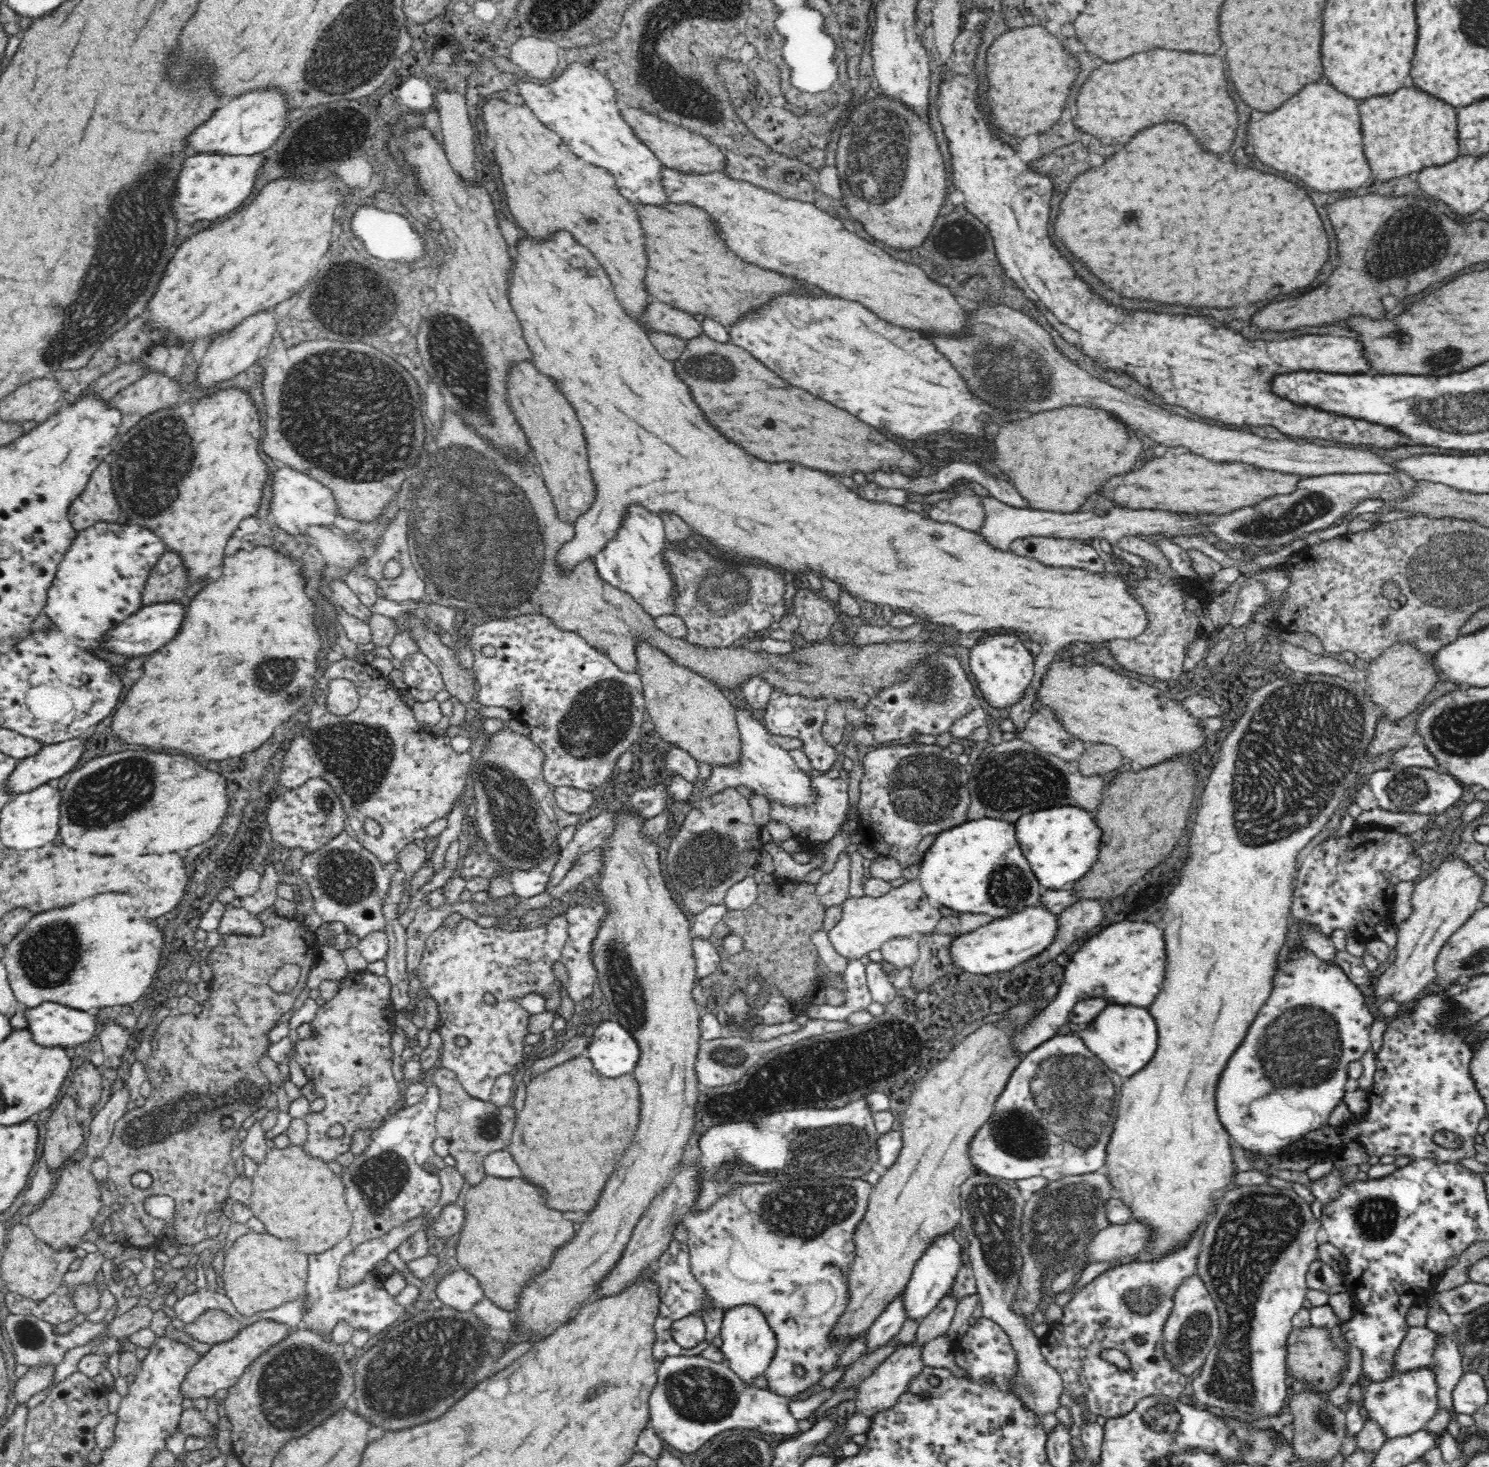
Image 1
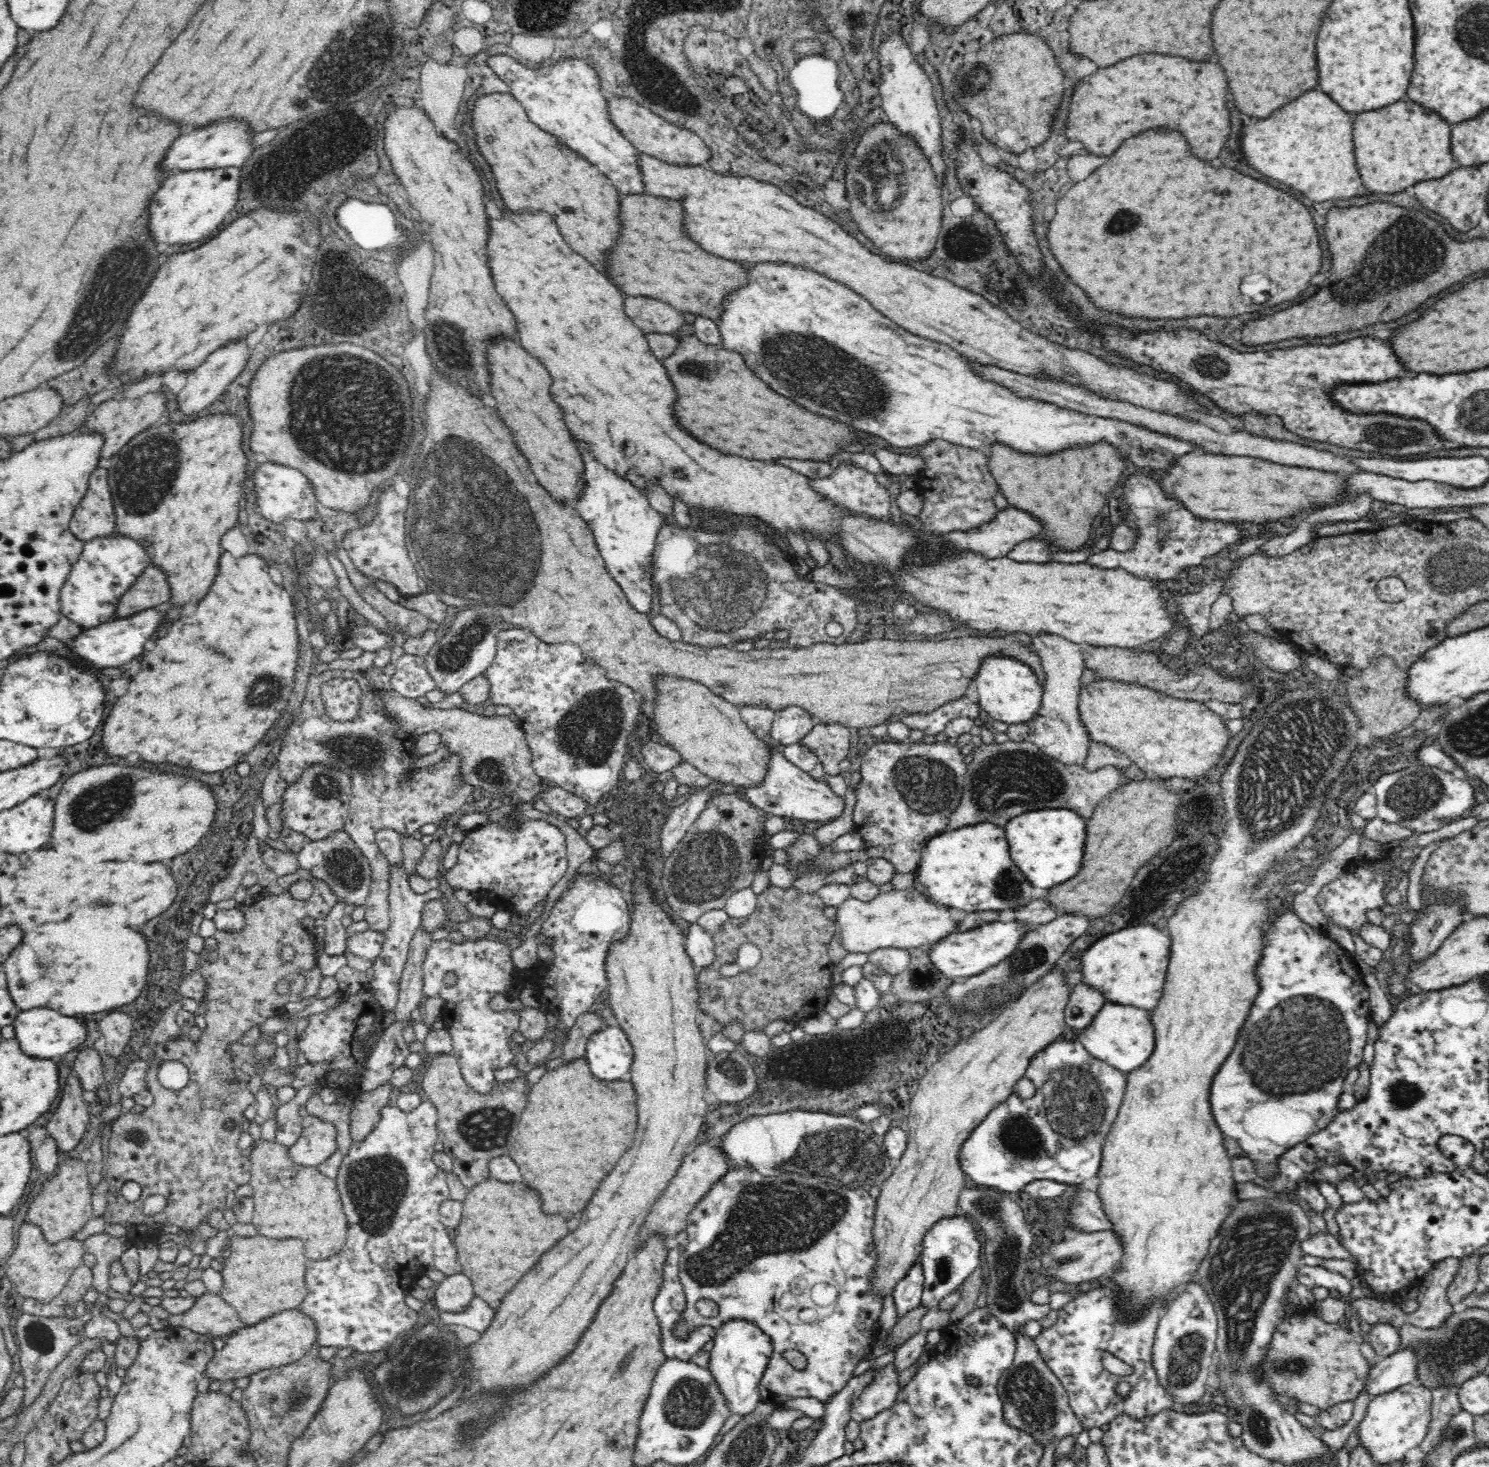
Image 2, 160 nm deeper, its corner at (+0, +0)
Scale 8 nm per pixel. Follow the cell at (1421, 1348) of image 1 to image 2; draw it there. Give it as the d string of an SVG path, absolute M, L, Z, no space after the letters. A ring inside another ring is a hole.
M1416 1345L1398 1349L1390 1356L1377 1359L1369 1370L1363 1390L1373 1397L1378 1393L1398 1388L1400 1385L1416 1382L1418 1362L1420 1359L1418 1359Z

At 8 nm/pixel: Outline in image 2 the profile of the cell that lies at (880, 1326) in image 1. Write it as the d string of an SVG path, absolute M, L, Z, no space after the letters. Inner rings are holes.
M916 1261L916 1264L908 1272L908 1276L900 1280L893 1290L892 1300L896 1306L896 1318L898 1320L921 1306L923 1274L919 1261Z

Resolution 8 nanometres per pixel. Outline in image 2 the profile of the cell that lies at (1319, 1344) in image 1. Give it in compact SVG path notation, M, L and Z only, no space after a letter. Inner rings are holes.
M1302 1308L1296 1316L1286 1316L1278 1330L1272 1336L1268 1360L1262 1364L1270 1368L1268 1381L1273 1384L1274 1391L1292 1398L1294 1402L1305 1402L1326 1410L1344 1401L1354 1401L1363 1390L1369 1376L1370 1364L1362 1356L1359 1343L1354 1341L1350 1331L1338 1323L1326 1324L1315 1316L1314 1310Z

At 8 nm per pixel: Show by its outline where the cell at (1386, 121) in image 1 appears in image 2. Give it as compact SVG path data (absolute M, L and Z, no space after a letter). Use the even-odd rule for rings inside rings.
M1411 98L1356 114L1355 156L1364 176L1362 184L1370 194L1390 194L1404 191L1421 180L1444 176L1458 167L1452 151L1452 127L1440 113Z

